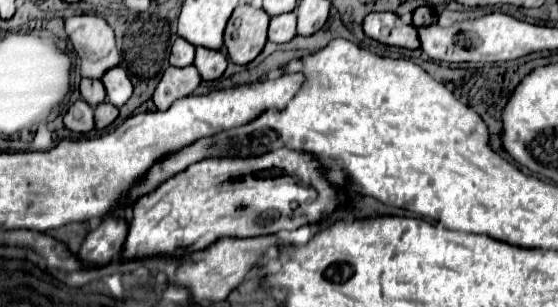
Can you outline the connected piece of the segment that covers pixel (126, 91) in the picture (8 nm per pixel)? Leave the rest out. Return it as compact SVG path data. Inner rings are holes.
M113 67L113 69L105 71L101 81L107 91L107 101L113 103L115 107L121 107L133 93L133 85L123 67Z

